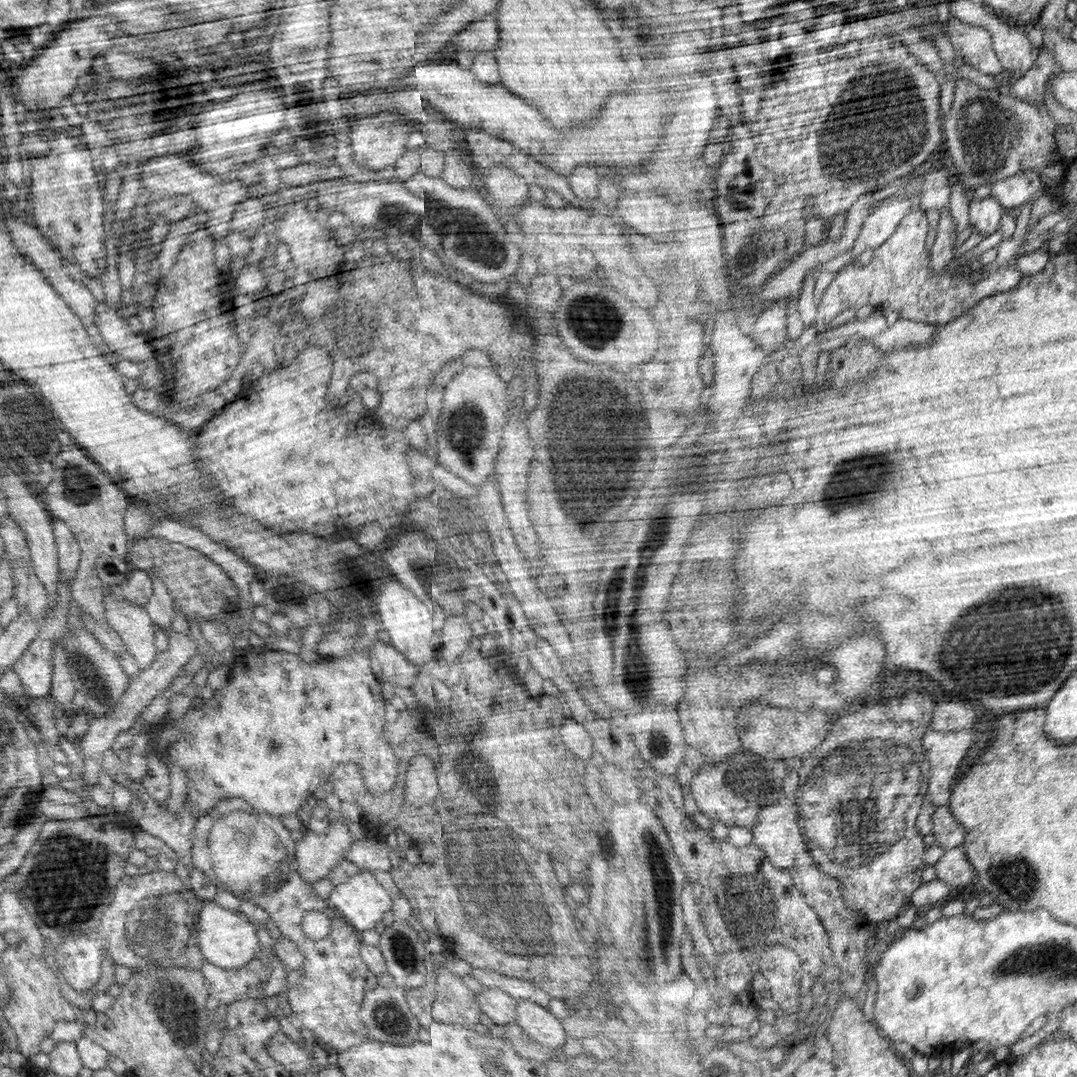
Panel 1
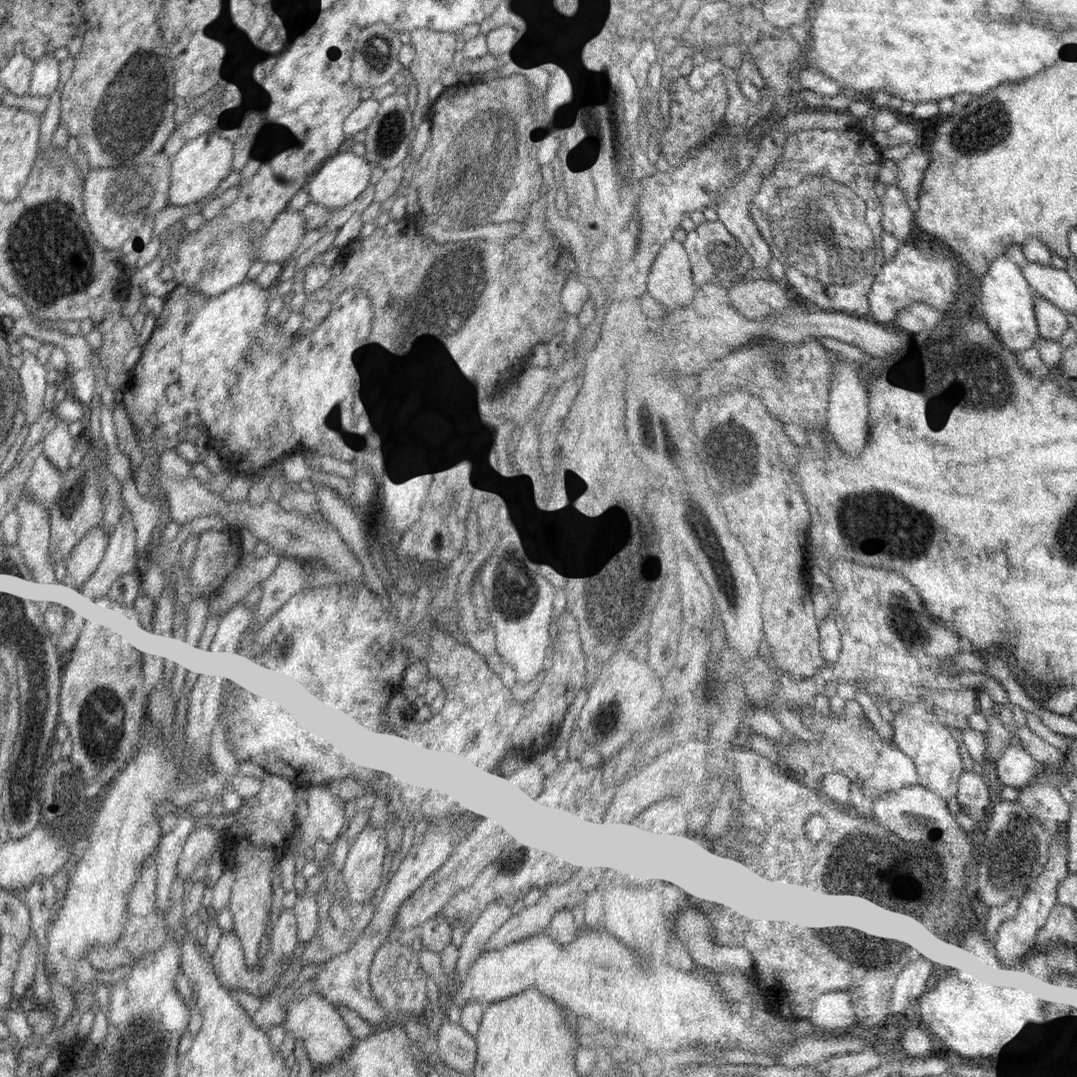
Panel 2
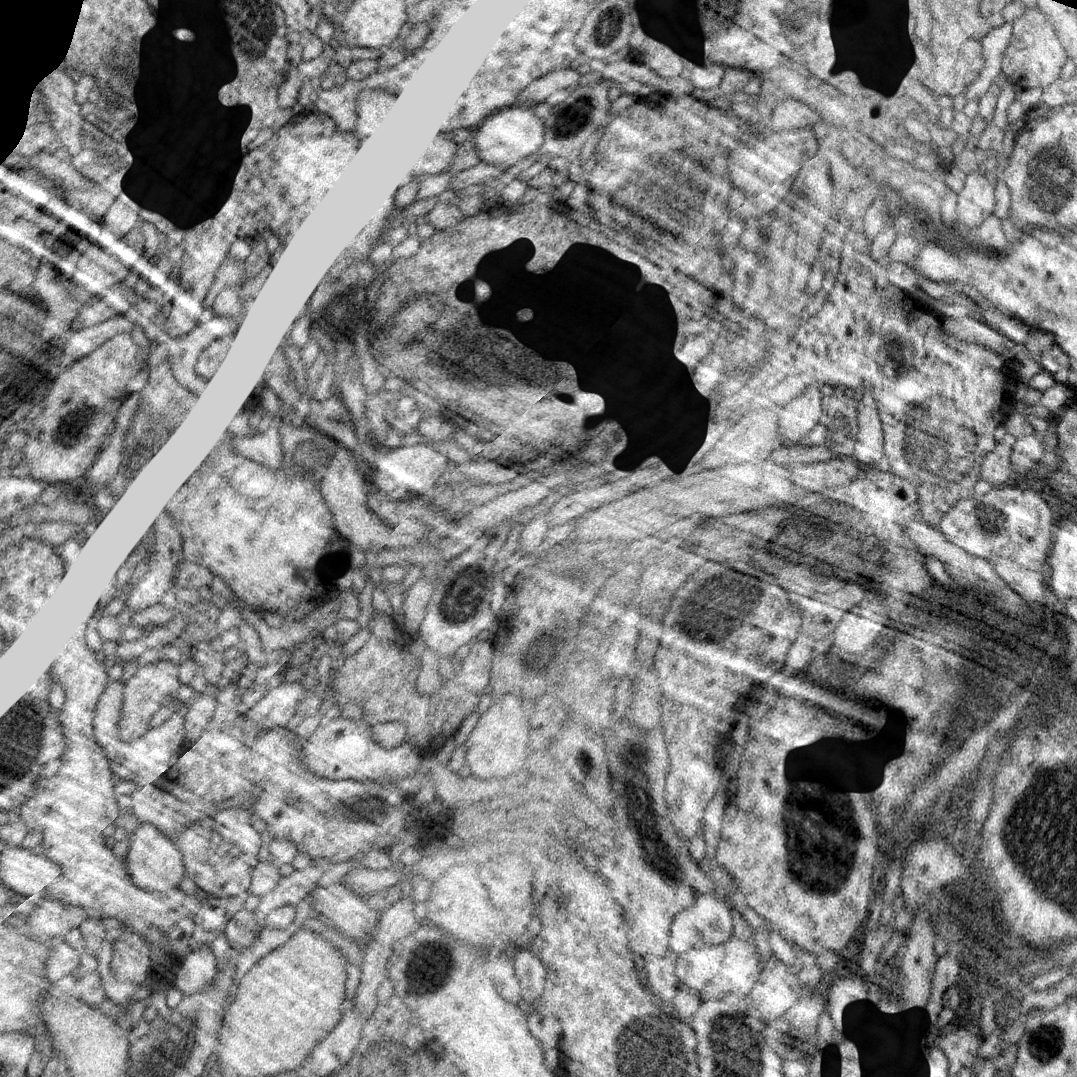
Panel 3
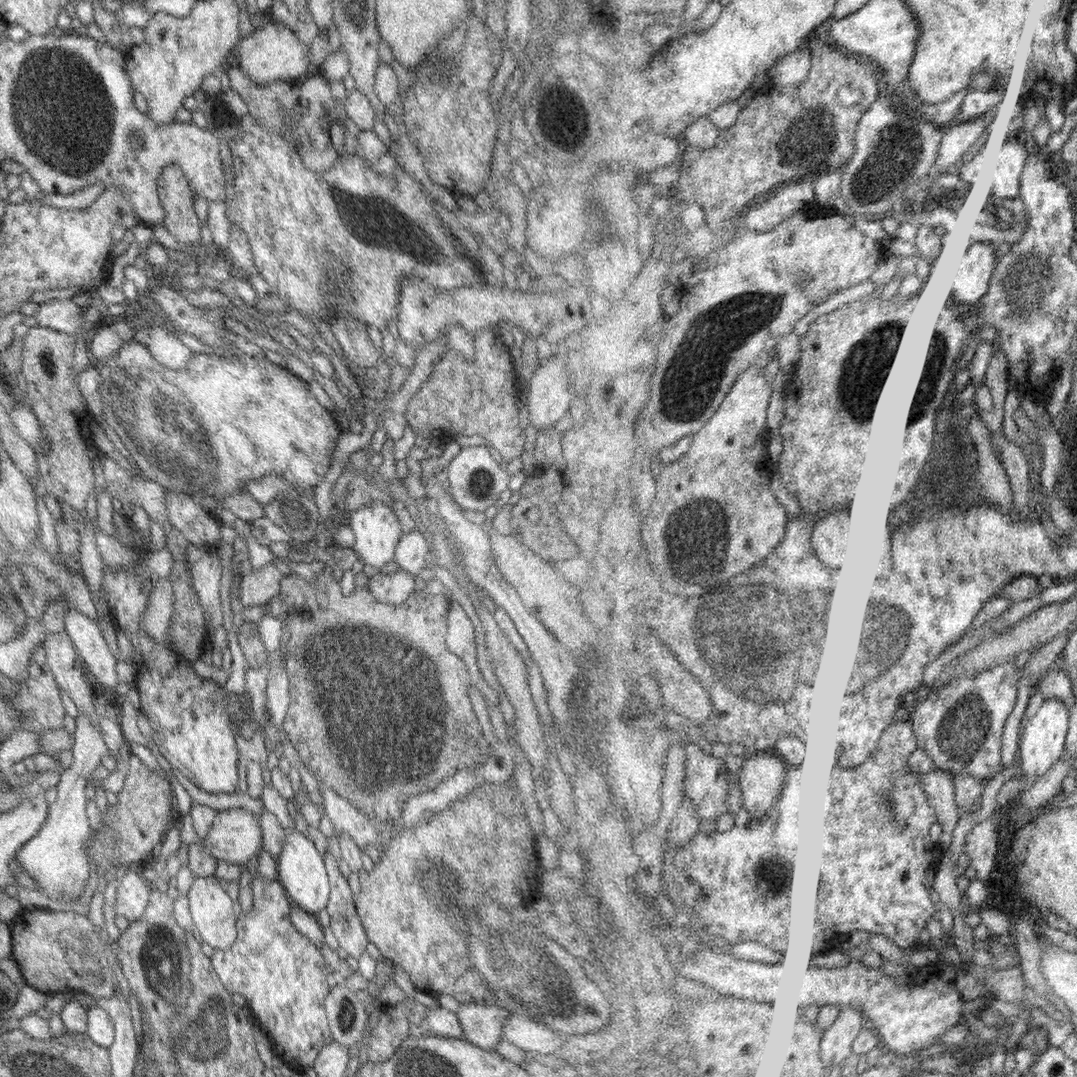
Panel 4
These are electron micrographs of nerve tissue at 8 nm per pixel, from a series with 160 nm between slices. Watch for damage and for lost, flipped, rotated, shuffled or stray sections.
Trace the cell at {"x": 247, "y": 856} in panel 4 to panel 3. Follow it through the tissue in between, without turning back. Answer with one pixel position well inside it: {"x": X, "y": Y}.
{"x": 379, "y": 113}

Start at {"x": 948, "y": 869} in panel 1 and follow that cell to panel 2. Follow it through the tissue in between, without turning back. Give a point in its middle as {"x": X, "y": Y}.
{"x": 912, "y": 167}

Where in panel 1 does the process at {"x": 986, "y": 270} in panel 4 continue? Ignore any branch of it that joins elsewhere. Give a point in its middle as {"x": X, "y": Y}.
{"x": 986, "y": 214}

